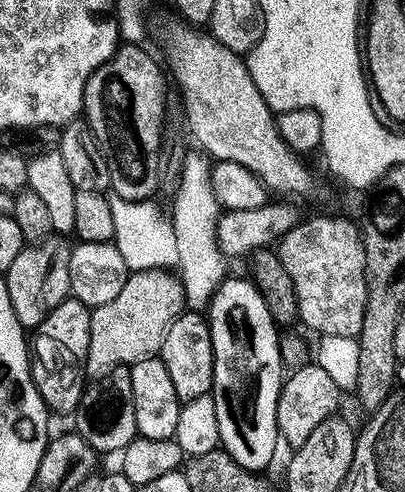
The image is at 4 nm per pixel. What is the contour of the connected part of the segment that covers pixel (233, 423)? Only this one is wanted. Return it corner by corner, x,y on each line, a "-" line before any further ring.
245,276
226,277
209,301
207,317
215,356
211,393
219,420
219,446
243,469
264,471
279,443
277,401
283,381
279,327
267,312
257,285

